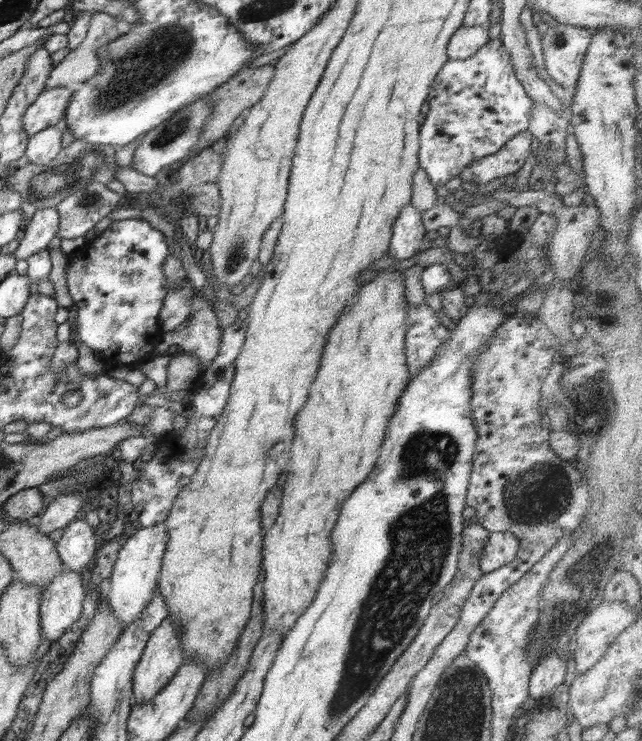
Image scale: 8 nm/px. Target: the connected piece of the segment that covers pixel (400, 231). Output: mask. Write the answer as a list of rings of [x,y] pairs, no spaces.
[[[411,202],[405,205],[394,221],[393,235],[387,250],[389,256],[396,260],[408,260],[412,256],[420,255],[422,238],[427,234],[421,215],[422,212]]]

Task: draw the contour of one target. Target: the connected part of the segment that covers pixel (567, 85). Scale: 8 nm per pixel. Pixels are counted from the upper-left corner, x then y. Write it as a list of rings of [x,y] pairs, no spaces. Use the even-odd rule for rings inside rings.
[[[556,24],[541,36],[548,75],[565,90],[575,88],[584,56],[592,44],[592,30]]]

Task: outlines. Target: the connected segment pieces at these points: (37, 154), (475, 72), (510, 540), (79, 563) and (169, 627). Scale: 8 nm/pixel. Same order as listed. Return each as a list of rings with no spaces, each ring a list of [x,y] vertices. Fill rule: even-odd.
[[[48,127],[30,136],[23,162],[50,164],[62,150],[63,127]]]
[[[500,38],[490,40],[476,54],[467,60],[448,60],[439,70],[430,87],[427,98],[430,104],[424,122],[419,128],[419,166],[428,175],[428,180],[435,186],[444,186],[448,180],[459,174],[476,160],[496,154],[504,144],[519,132],[528,128],[529,112],[534,101],[528,97],[524,86],[516,79],[512,57],[504,49]]]
[[[492,532],[480,558],[481,572],[489,574],[506,567],[516,559],[519,548],[519,541],[510,532]]]
[[[83,515],[64,528],[64,534],[56,542],[56,552],[66,568],[86,572],[92,565],[96,552],[96,532]]]
[[[166,618],[150,636],[141,654],[140,660],[134,669],[132,677],[133,703],[152,700],[169,680],[176,674],[176,671],[185,662],[185,656],[180,646],[180,627],[176,627],[172,621]]]

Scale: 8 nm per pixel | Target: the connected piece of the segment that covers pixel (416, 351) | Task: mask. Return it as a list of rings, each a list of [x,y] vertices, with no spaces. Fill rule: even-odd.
[[[428,303],[409,308],[406,324],[405,355],[410,376],[416,376],[449,339],[449,328],[440,323]]]

